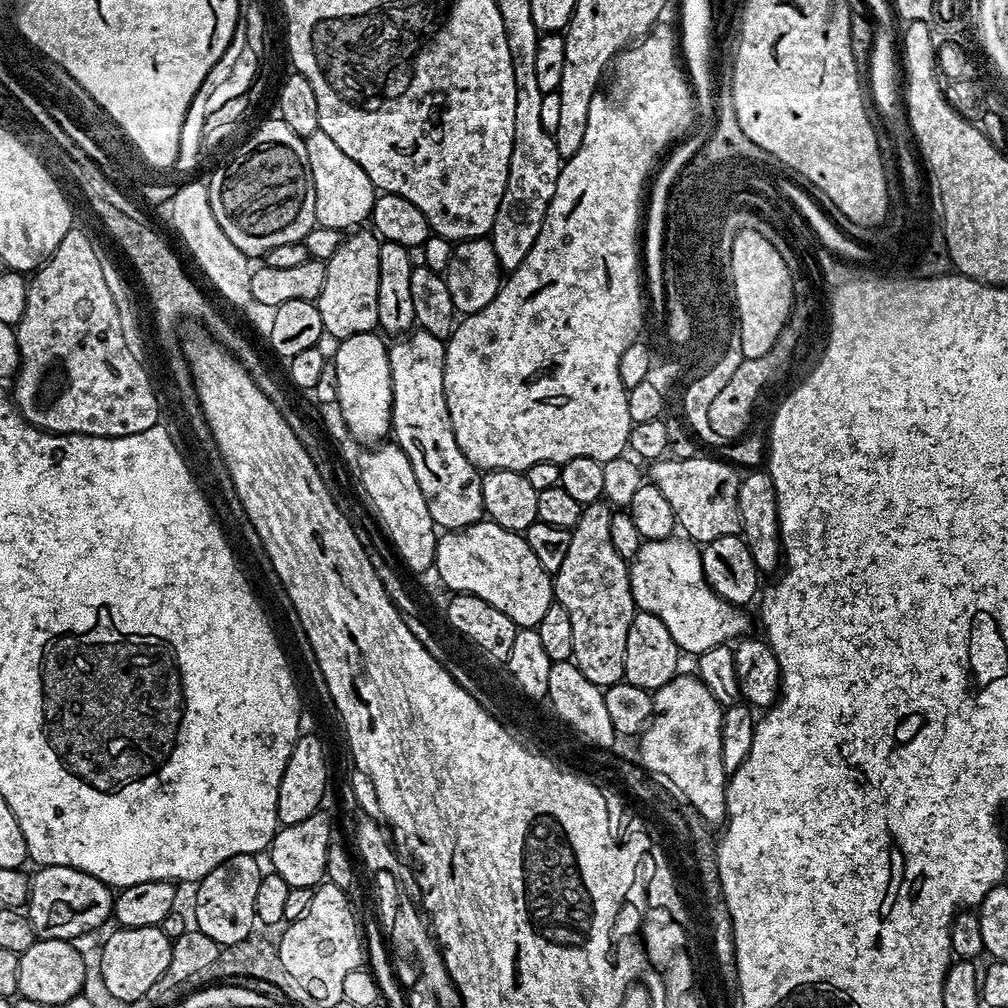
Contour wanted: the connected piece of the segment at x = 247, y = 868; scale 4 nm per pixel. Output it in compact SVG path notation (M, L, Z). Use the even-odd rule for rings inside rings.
M238 854L234 858L226 858L210 874L206 874L195 885L196 888L196 920L195 927L202 934L214 938L221 946L237 944L253 935L252 927L258 921L254 910L254 897L258 894L258 882L262 875L259 859L256 856Z

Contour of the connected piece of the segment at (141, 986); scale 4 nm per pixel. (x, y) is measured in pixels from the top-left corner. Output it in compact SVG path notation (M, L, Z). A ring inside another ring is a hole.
M138 926L137 928L117 927L116 932L108 932L102 946L102 982L106 990L115 998L138 1002L148 995L150 986L158 982L158 977L170 963L172 939L160 926Z

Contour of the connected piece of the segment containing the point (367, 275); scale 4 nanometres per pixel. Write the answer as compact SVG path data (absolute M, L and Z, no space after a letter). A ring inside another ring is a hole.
M365 230L353 231L351 235L349 235L352 236L349 240L348 237L341 239L338 250L334 250L334 254L326 262L326 282L322 282L322 294L314 301L318 314L322 314L322 326L324 327L325 333L327 333L329 337L333 336L333 341L336 342L350 338L350 334L366 334L367 332L375 332L378 328L378 278L380 277L378 274L378 250L380 249L381 241L378 239L375 231L364 231Z

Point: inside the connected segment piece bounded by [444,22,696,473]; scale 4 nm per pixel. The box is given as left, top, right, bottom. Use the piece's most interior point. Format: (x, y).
(533, 377)

